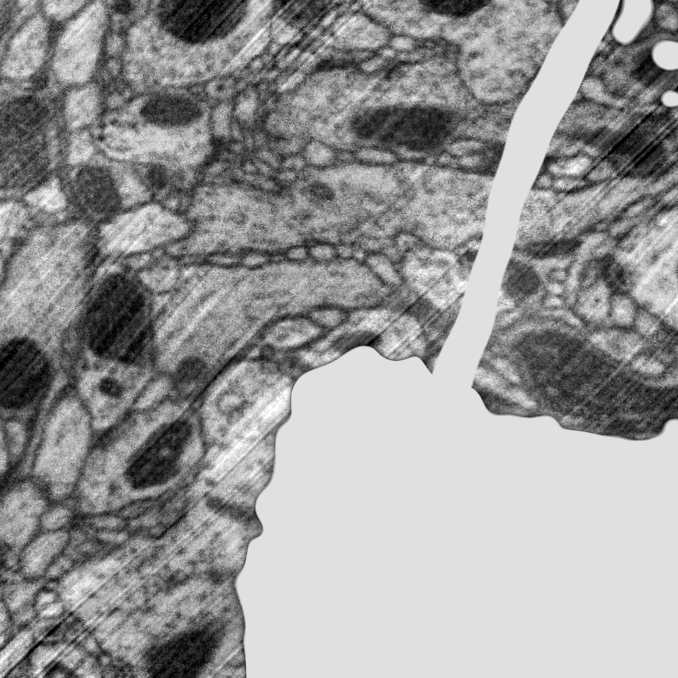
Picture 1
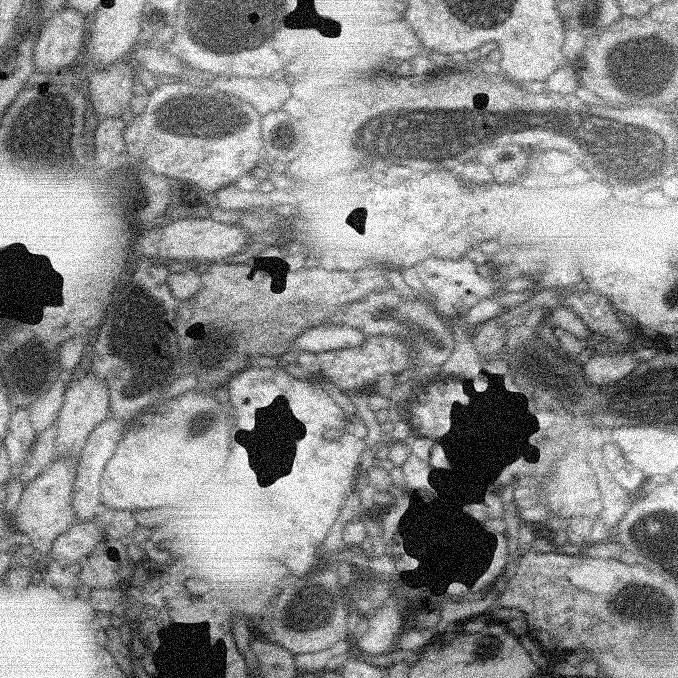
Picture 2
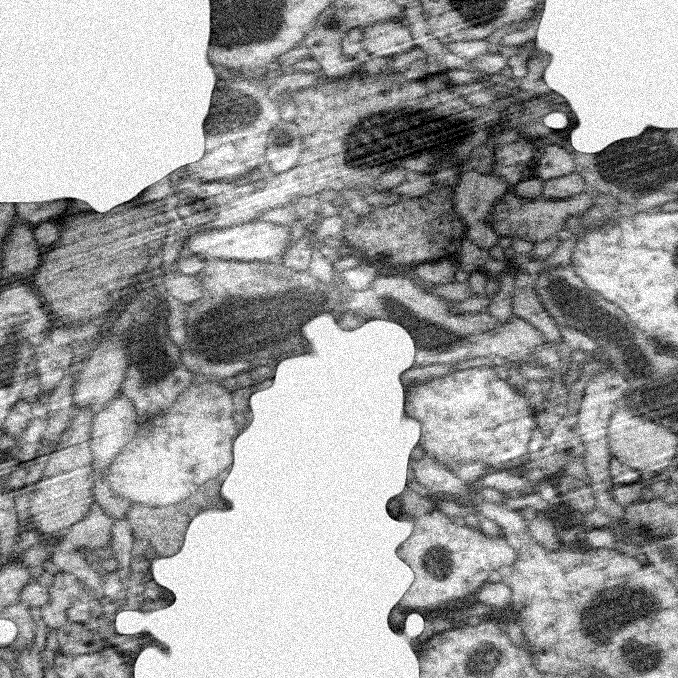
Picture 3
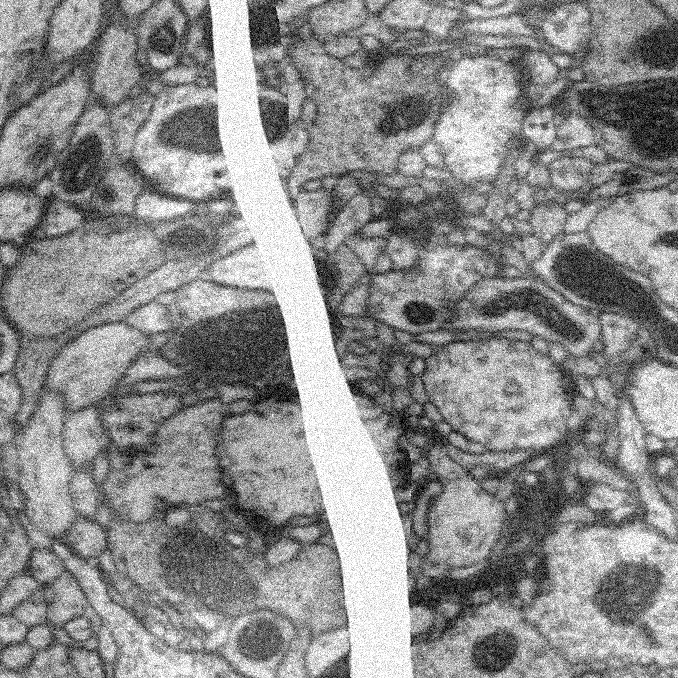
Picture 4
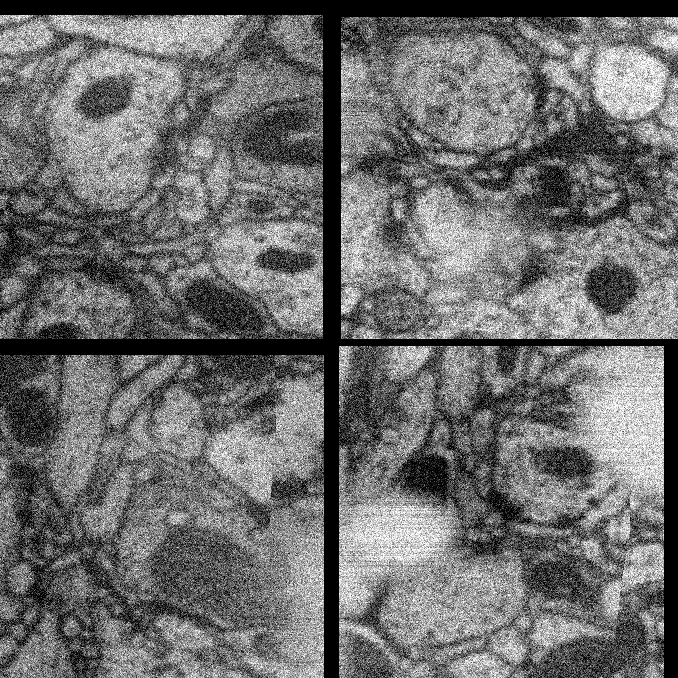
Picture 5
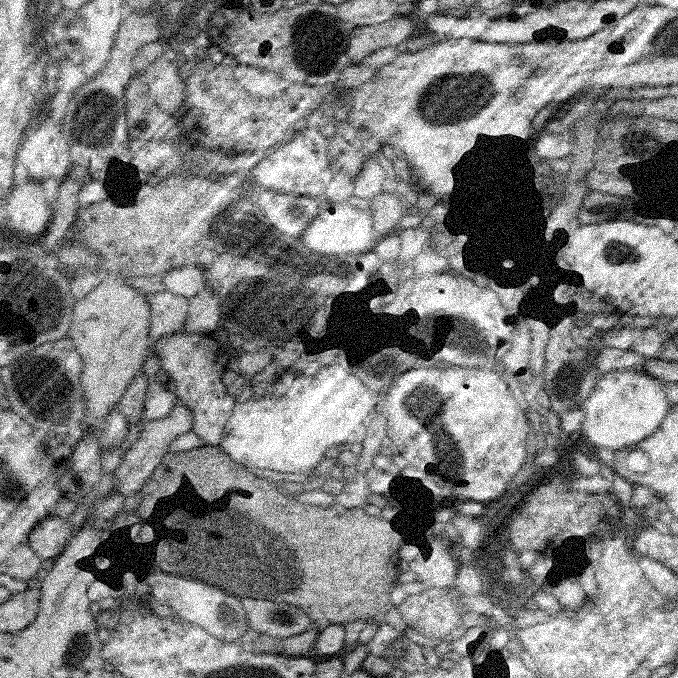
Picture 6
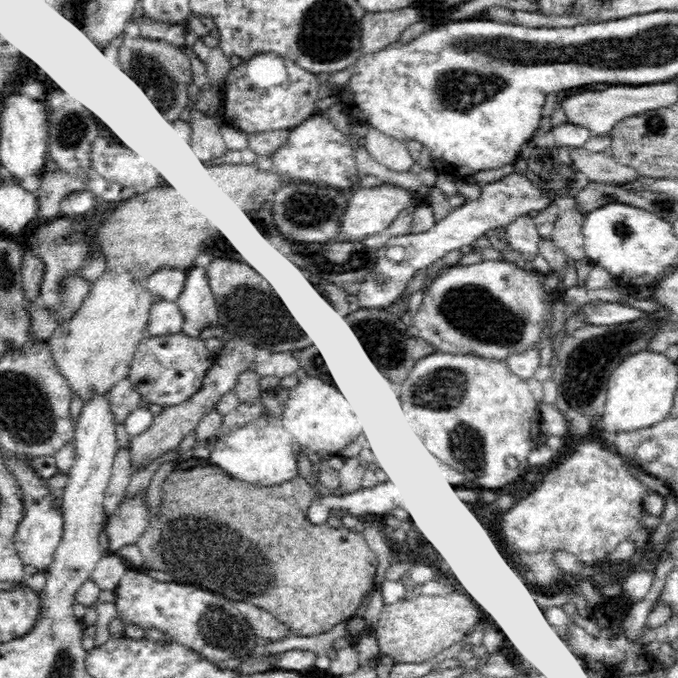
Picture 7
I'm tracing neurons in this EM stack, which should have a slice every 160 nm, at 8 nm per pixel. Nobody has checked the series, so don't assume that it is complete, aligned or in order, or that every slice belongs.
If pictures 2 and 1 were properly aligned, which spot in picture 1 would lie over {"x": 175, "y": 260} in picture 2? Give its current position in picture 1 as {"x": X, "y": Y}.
{"x": 151, "y": 252}

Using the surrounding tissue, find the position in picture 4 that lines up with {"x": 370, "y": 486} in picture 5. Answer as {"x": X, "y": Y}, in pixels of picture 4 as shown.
{"x": 25, "y": 151}

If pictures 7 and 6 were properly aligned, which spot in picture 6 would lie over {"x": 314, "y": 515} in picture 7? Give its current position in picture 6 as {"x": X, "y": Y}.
{"x": 327, "y": 504}

